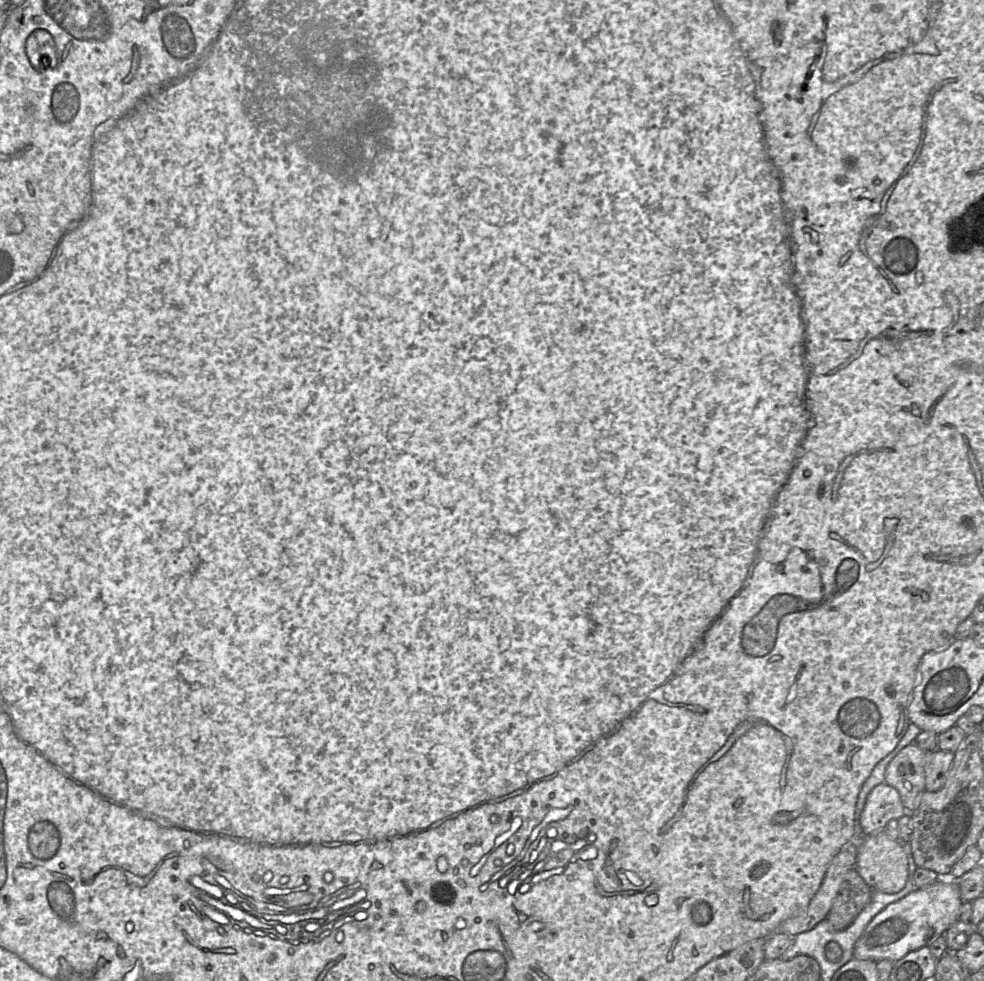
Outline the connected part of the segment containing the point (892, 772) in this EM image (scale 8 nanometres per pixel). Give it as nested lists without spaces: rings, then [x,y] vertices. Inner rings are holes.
[[[915,743],[904,747],[889,763],[885,772],[886,784],[894,787],[900,795],[906,813],[918,806],[925,791],[925,755]]]

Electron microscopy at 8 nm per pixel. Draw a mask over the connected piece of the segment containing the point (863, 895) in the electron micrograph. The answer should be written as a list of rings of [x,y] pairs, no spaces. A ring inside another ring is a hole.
[[[852,868],[845,876],[826,919],[836,931],[845,930],[871,902],[873,889]]]

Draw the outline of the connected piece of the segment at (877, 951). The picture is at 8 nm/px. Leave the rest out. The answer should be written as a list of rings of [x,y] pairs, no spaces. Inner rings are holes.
[[[941,878],[930,885],[916,888],[902,899],[890,903],[870,921],[855,944],[853,957],[895,962],[911,951],[929,946],[958,920],[962,903],[957,879]]]

